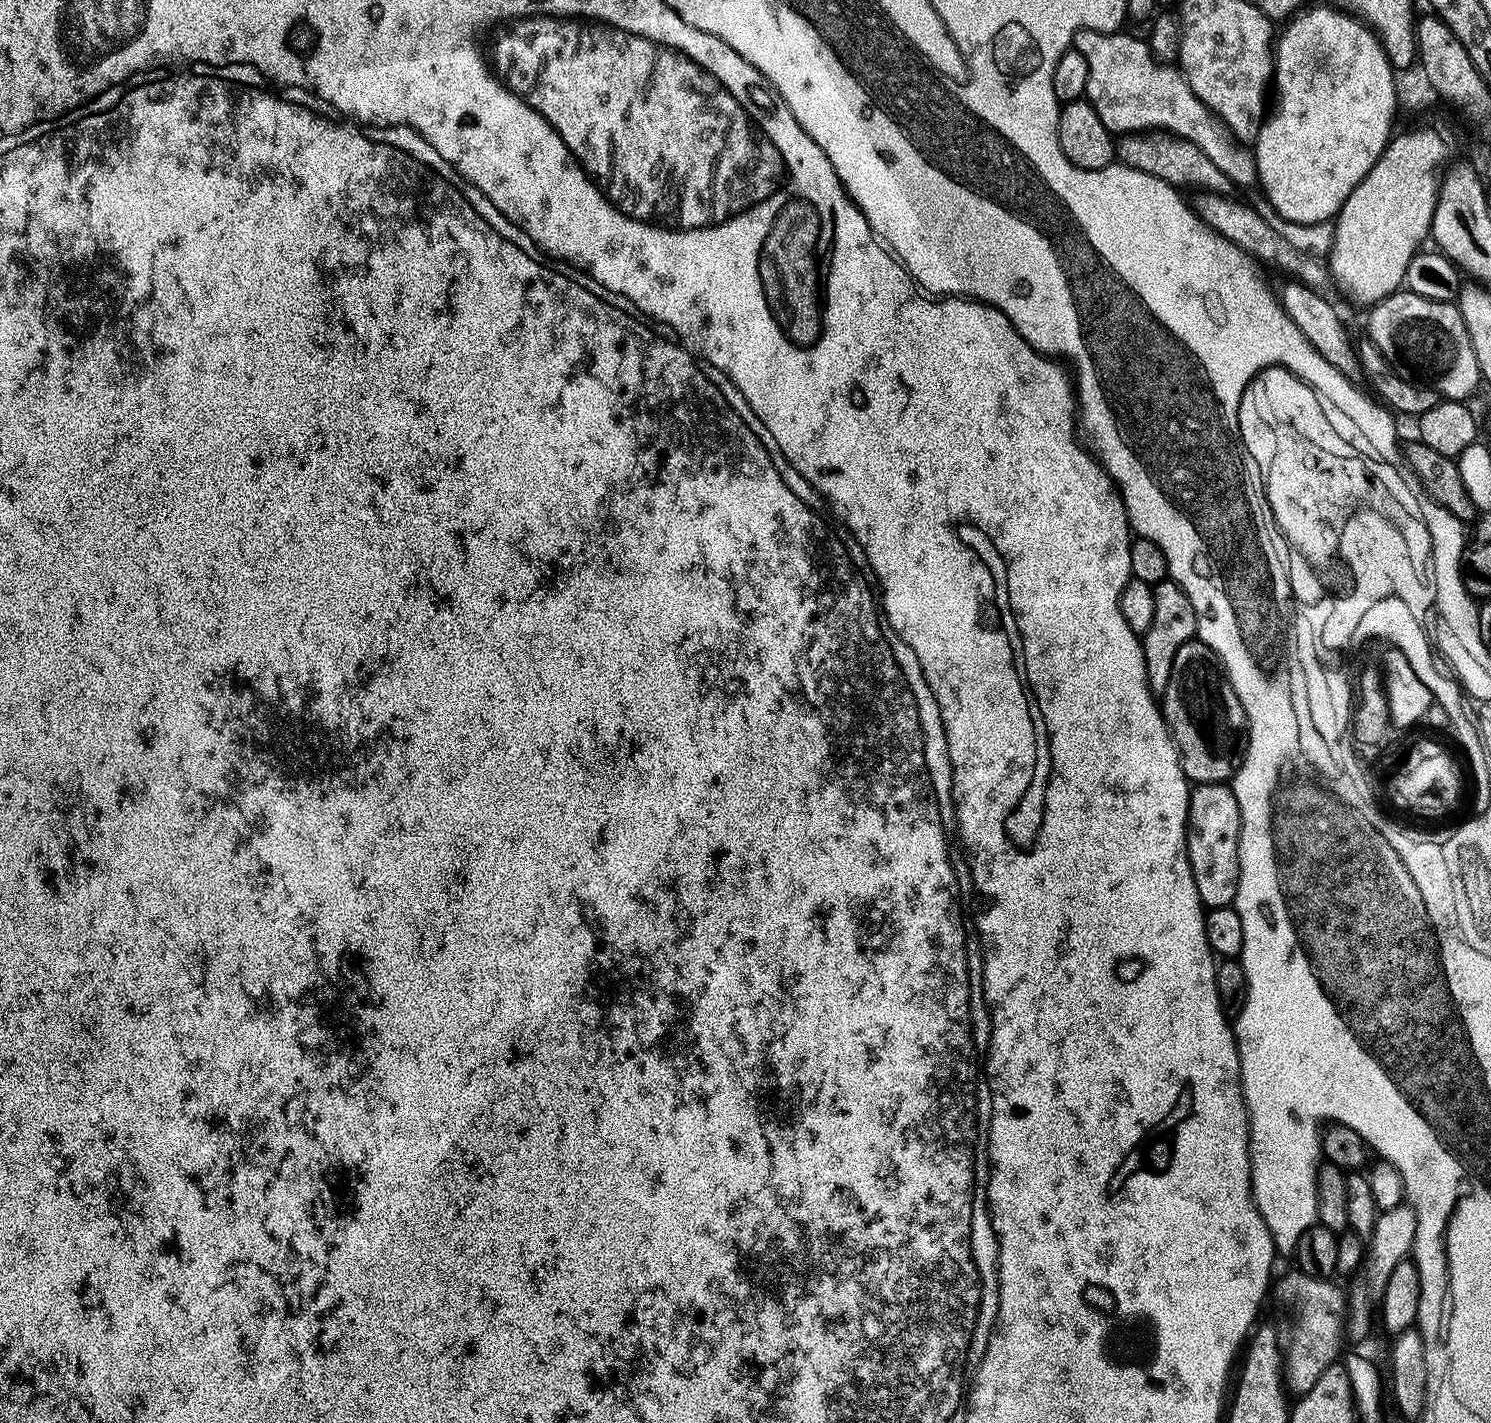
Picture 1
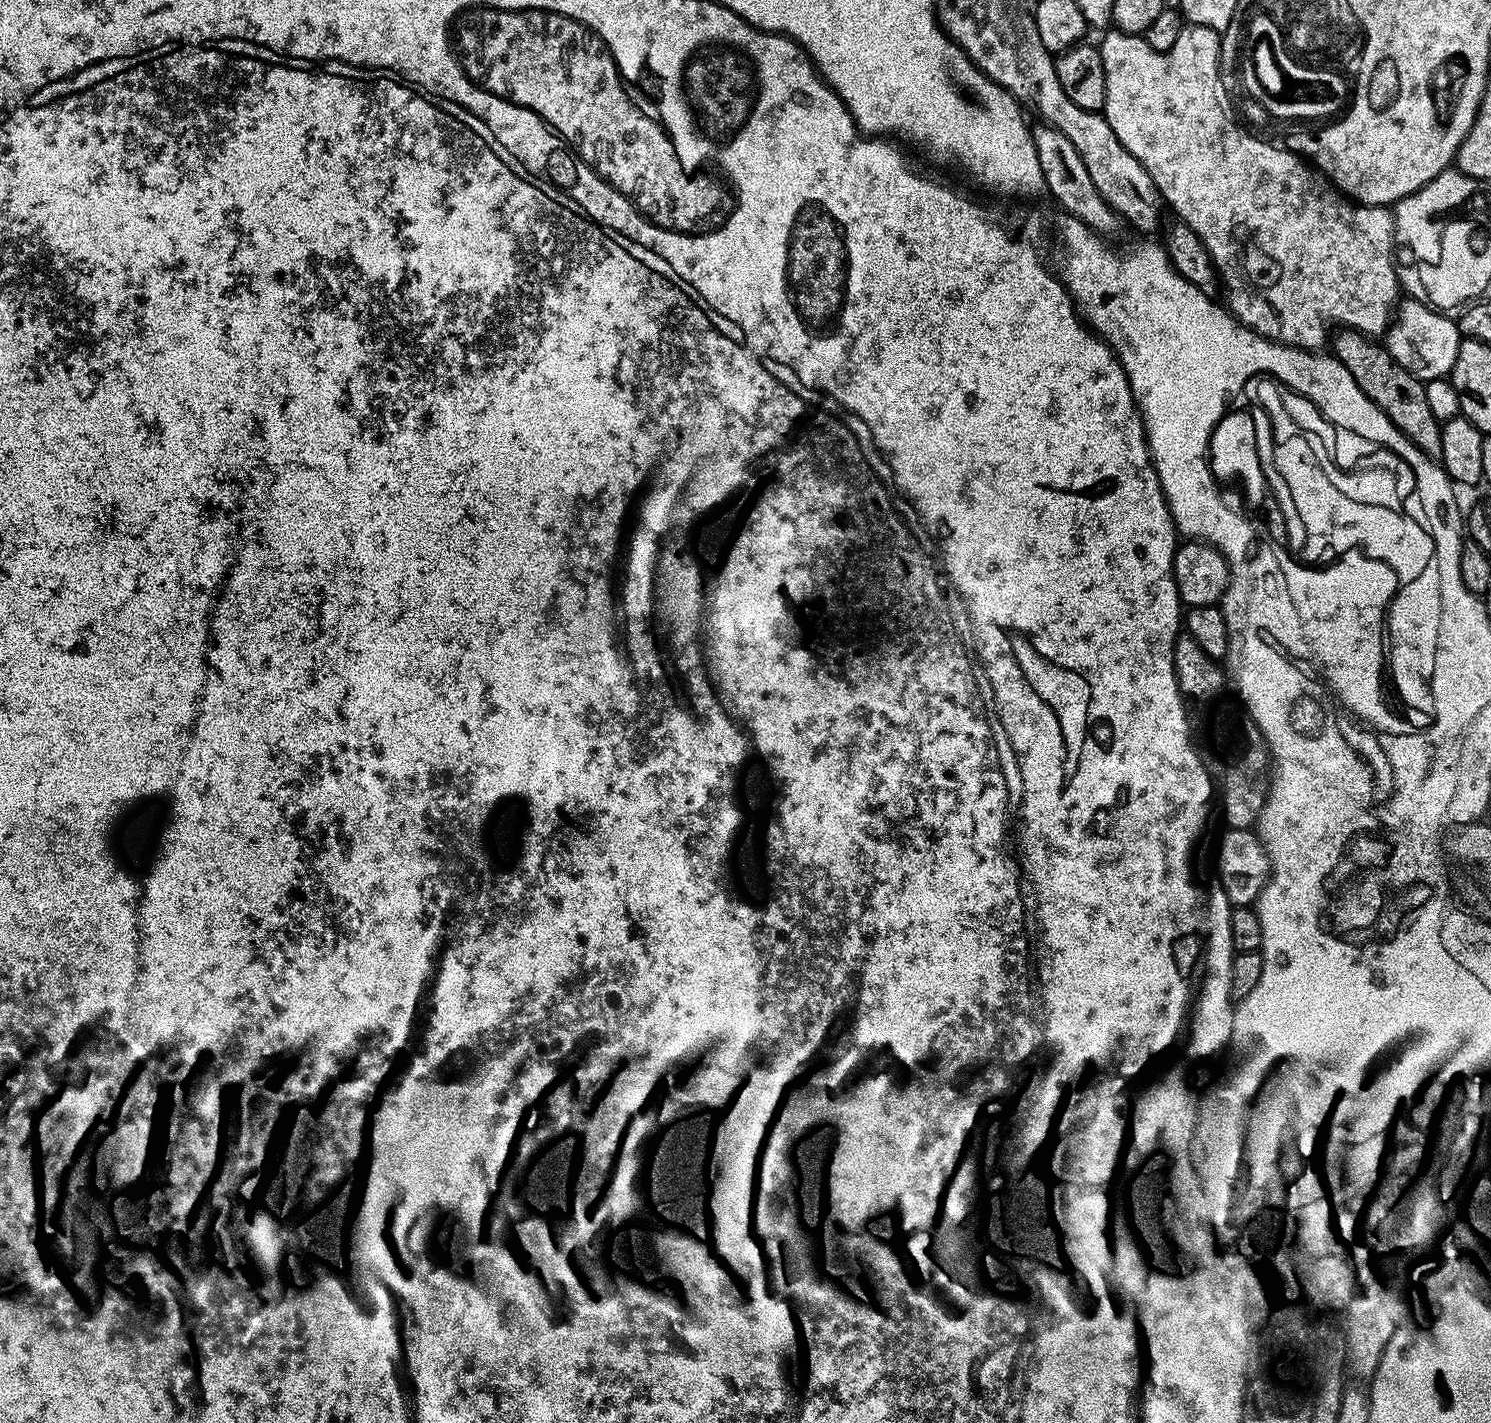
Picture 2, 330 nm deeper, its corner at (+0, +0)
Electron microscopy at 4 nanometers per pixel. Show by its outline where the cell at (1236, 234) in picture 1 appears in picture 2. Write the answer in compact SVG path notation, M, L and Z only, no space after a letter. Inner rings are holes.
M1423 299L1399 301L1394 315L1388 325L1386 333L1386 347L1390 355L1410 374L1414 374L1419 380L1425 382L1430 380L1439 380L1447 377L1454 366L1454 358L1458 358L1458 346L1461 342L1461 334L1457 321L1451 315L1437 312L1435 308L1429 306Z

